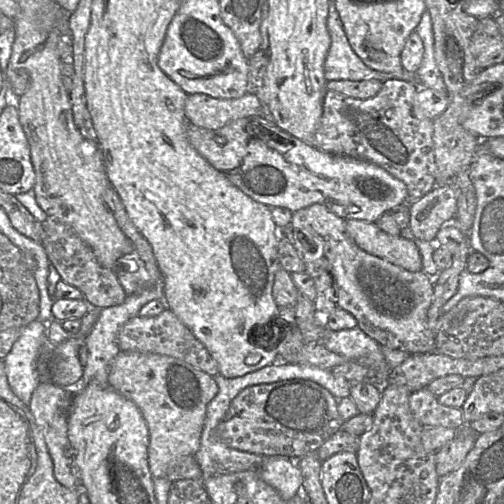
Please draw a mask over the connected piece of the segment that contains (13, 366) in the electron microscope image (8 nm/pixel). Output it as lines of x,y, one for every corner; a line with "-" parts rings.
35,320
22,329
9,353
2,359
8,384
14,394
27,406
39,384
38,352
44,344
45,326

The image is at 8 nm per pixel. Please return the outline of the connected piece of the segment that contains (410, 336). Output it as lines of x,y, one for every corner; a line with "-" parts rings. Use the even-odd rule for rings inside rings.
315,203
294,211
291,225
300,229
299,233
302,236
309,236
311,240
318,238
321,241
324,255
329,261
334,276
337,305
353,315
359,328
369,337
374,339
380,346
404,350
410,354
436,351
435,334
427,324
427,312
433,298
433,278
423,271
410,272
365,252
349,236
346,230
346,220
335,215
322,204

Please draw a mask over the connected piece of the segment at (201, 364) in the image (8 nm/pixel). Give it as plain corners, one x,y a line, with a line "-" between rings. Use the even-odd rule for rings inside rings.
167,307
159,315
154,317
136,316
130,319
119,330
116,343
118,349
123,352
170,356
190,364
211,377
219,375
218,364
205,346

